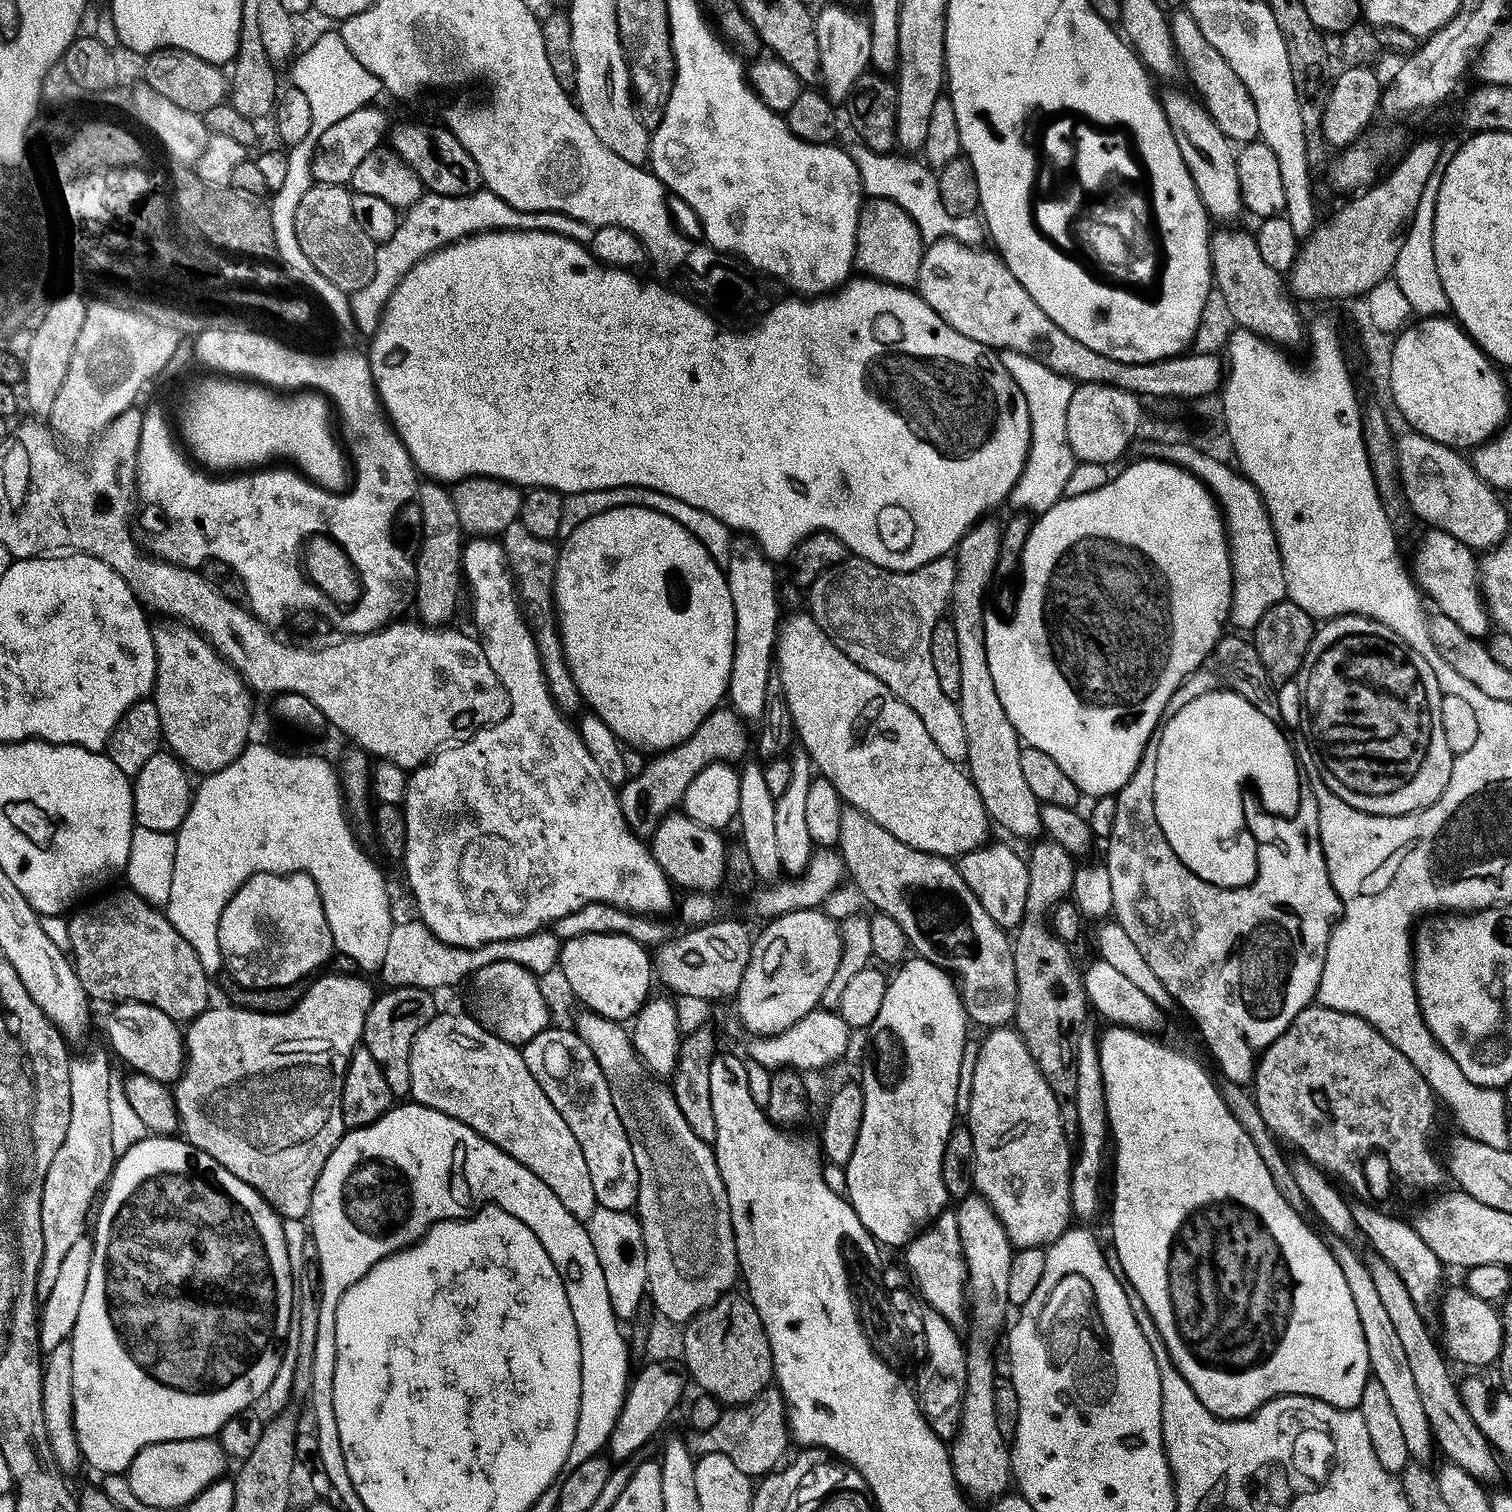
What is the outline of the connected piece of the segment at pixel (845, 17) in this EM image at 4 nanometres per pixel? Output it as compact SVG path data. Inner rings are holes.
M828 4L819 13L815 13L819 79L822 81L822 92L832 102L844 102L848 93L859 82L861 76L869 71L871 65L871 26L867 19L851 16L843 12L836 4Z

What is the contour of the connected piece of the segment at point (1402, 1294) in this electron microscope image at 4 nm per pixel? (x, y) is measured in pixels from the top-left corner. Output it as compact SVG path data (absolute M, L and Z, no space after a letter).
M1369 1251L1367 1255L1363 1257L1364 1264L1372 1275L1378 1295L1382 1298L1391 1321L1394 1322L1394 1329L1398 1332L1403 1349L1406 1350L1407 1361L1410 1362L1411 1373L1414 1374L1415 1385L1418 1386L1422 1407L1426 1410L1426 1418L1432 1427L1435 1443L1441 1451L1444 1450L1448 1455L1445 1457L1451 1463L1460 1465L1462 1470L1466 1470L1474 1479L1481 1482L1498 1479L1501 1457L1491 1442L1484 1437L1483 1430L1476 1425L1474 1418L1470 1418L1464 1400L1460 1397L1458 1380L1452 1377L1452 1372L1448 1369L1449 1361L1438 1340L1436 1345L1435 1338L1428 1333L1428 1328L1420 1317L1423 1316L1421 1309L1417 1308L1410 1298L1406 1286L1402 1286L1402 1278L1398 1278L1396 1271L1377 1252Z

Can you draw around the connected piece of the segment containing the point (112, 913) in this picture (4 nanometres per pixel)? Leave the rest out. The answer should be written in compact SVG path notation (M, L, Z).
M123 891L112 892L109 896L102 897L97 904L92 904L81 912L73 911L67 917L70 959L75 965L85 994L93 1001L148 1003L177 1022L195 1020L210 1007L208 972L200 961L201 953L194 946L190 946L190 942L186 942L186 938L182 938L178 930L174 930L167 915L157 905L149 904L137 892Z

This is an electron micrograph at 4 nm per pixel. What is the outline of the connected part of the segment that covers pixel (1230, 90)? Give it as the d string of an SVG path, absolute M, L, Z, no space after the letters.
M1187 10L1172 12L1168 18L1170 34L1173 36L1173 46L1183 71L1188 71L1192 84L1196 87L1195 93L1199 96L1205 108L1208 109L1210 118L1226 134L1233 145L1243 146L1253 143L1259 137L1258 113L1254 110L1254 98L1250 98L1250 90L1242 86L1242 78L1234 74L1234 69L1226 63L1226 58L1206 42L1202 30L1198 30L1198 22Z

